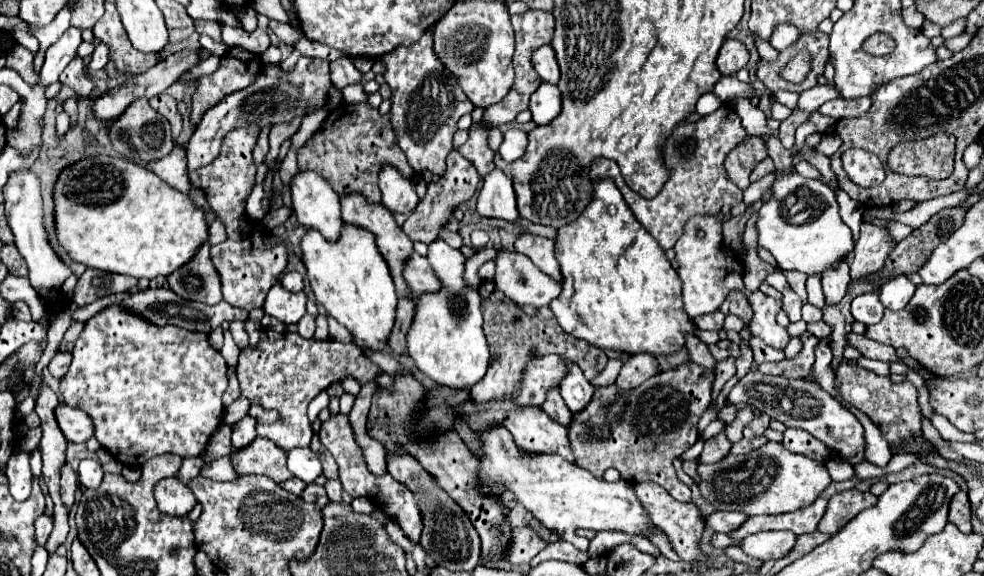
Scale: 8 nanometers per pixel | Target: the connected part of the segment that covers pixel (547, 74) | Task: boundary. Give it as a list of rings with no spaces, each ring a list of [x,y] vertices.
[[[542,46],[538,48],[534,54],[532,54],[532,64],[534,64],[534,70],[538,72],[538,76],[548,82],[548,84],[556,84],[558,78],[560,78],[560,68],[558,68],[558,62],[556,62],[556,56],[554,56],[554,50],[552,46]]]

